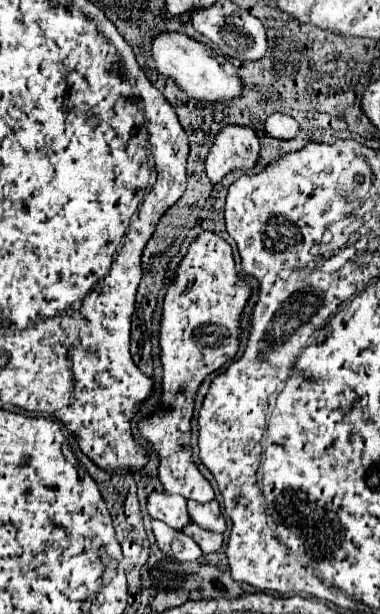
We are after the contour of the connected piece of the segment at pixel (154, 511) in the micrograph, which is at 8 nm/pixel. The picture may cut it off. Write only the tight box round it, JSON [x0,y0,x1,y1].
[147,493,191,531]

